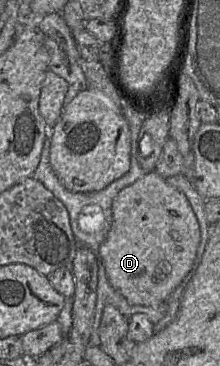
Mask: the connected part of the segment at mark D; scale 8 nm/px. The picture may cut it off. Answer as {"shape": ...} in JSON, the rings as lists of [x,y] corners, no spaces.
{"shape":[[[153,171],[113,199],[111,227],[97,256],[112,288],[131,306],[158,307],[191,271],[199,243],[199,223],[187,197]]]}

